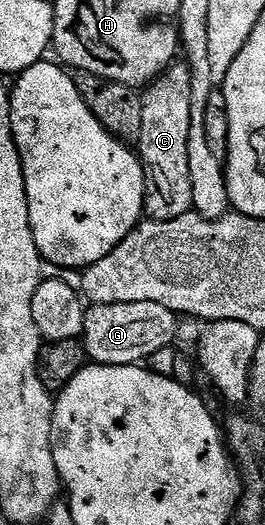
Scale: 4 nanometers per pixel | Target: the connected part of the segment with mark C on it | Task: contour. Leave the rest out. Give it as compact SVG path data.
M173 63L152 81L142 96L142 134L138 141L138 155L144 165L144 210L154 220L182 218L182 214L193 211L194 193L190 190L191 78L187 63Z

